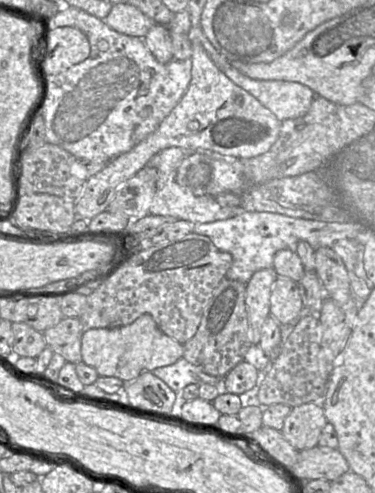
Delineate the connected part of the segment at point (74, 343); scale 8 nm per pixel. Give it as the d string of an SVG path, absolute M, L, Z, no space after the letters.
M63 318L56 326L43 332L45 342L54 353L60 354L66 362L77 364L82 361L81 340L83 335L83 326L79 318Z

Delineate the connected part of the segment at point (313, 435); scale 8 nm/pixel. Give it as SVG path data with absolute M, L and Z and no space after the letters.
M309 402L291 408L286 416L281 433L297 450L318 446L318 441L327 419L319 402Z

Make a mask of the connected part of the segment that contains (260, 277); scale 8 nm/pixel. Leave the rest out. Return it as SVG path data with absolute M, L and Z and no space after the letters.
M274 268L256 271L246 284L246 310L249 321L248 340L250 345L258 345L261 329L270 316L270 295L278 278Z

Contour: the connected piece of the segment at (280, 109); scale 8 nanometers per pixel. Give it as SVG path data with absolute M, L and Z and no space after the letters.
M201 26L191 27L189 39L193 43L201 43L203 49L216 65L233 83L254 96L263 106L268 108L280 121L303 116L311 106L316 94L307 86L298 82L282 80L258 80L245 76L230 65L229 60L219 53L204 34Z

